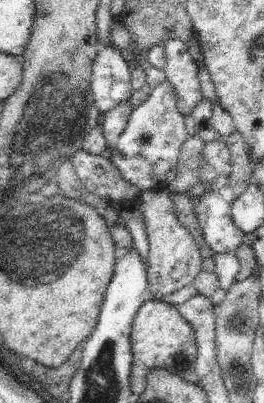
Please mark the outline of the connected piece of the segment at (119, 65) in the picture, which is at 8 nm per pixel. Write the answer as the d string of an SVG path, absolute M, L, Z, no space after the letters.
M102 46L92 66L91 96L100 114L109 112L117 103L127 100L131 89L133 67L128 66L113 46Z

